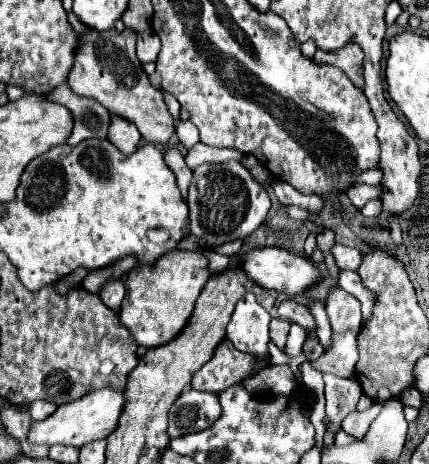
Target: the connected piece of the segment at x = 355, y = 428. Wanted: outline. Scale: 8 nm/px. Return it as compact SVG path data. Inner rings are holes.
M375 402L375 404L373 404L369 410L365 410L365 412L351 412L351 414L345 416L345 420L341 422L341 428L343 428L349 436L353 436L355 440L361 440L361 438L365 436L367 428L369 428L371 420L375 420L375 416L379 414L381 408L383 408L383 404L381 404L381 402Z

